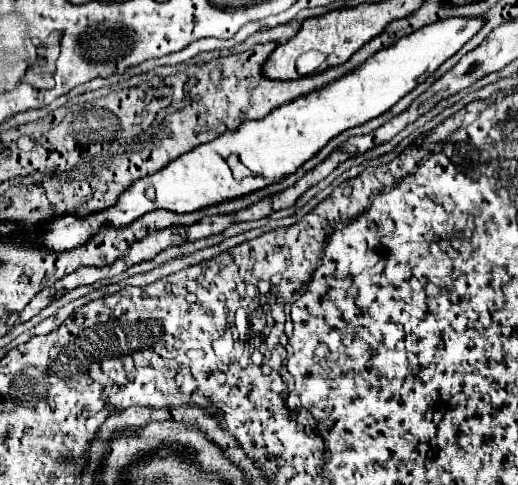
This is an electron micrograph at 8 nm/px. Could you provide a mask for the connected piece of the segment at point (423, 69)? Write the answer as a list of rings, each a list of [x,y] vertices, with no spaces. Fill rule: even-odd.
[[[446,18],[434,22],[422,30],[412,32],[410,36],[400,38],[394,46],[376,52],[364,66],[356,72],[350,72],[322,90],[314,90],[306,96],[296,98],[276,110],[272,110],[262,120],[246,120],[236,130],[226,132],[206,144],[196,146],[194,150],[178,156],[162,170],[134,180],[130,188],[120,194],[112,208],[106,208],[98,214],[78,218],[74,214],[56,216],[42,226],[38,226],[36,242],[30,242],[38,250],[48,252],[68,252],[78,246],[88,244],[100,232],[102,226],[124,228],[136,218],[142,218],[154,210],[170,210],[176,214],[190,214],[216,202],[242,198],[256,190],[262,190],[270,184],[280,182],[284,176],[294,174],[304,162],[322,150],[332,138],[342,134],[348,128],[360,126],[380,114],[388,112],[400,98],[424,82],[436,68],[454,56],[478,30],[484,26],[482,18]],[[236,154],[240,162],[250,170],[250,176],[236,180],[228,166],[228,156]]]

